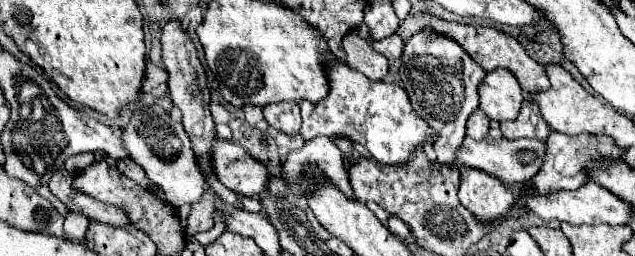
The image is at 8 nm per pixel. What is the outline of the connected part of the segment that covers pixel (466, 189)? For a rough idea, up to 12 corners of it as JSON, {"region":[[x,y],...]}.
{"region":[[461,167],[459,201],[477,219],[493,221],[513,191],[479,169]]}

